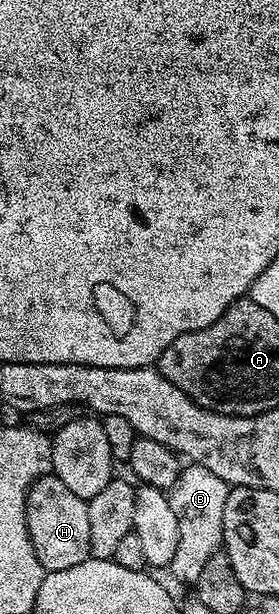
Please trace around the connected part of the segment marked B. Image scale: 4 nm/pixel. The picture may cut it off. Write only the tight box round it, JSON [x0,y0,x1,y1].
[170,465,229,585]

